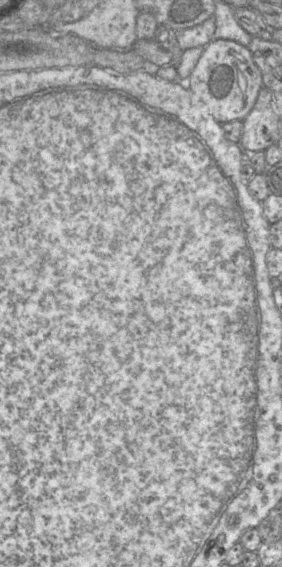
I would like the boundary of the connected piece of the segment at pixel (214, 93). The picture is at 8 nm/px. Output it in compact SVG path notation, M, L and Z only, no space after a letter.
M213 39L203 50L189 77L189 90L220 124L241 120L252 110L263 87L259 68L247 47L232 40Z

